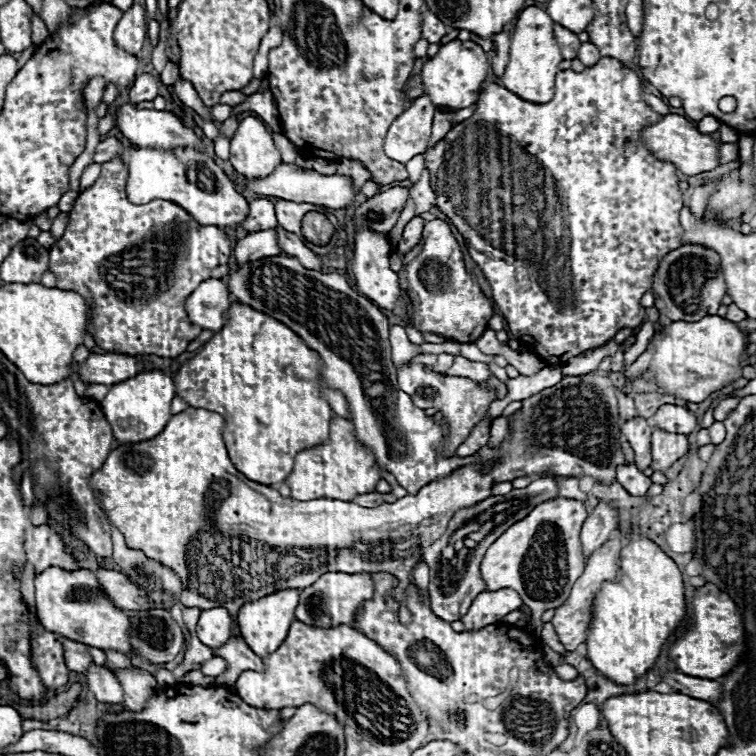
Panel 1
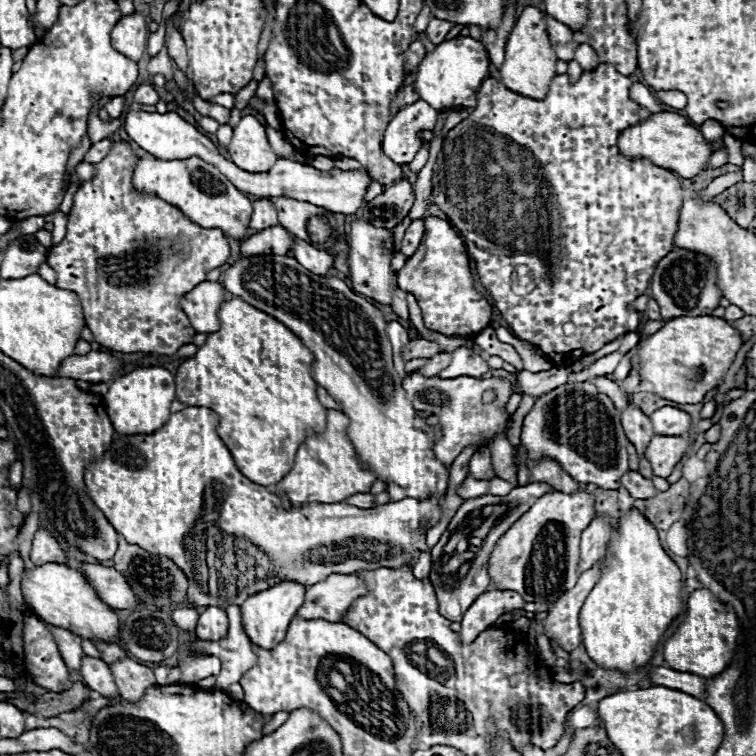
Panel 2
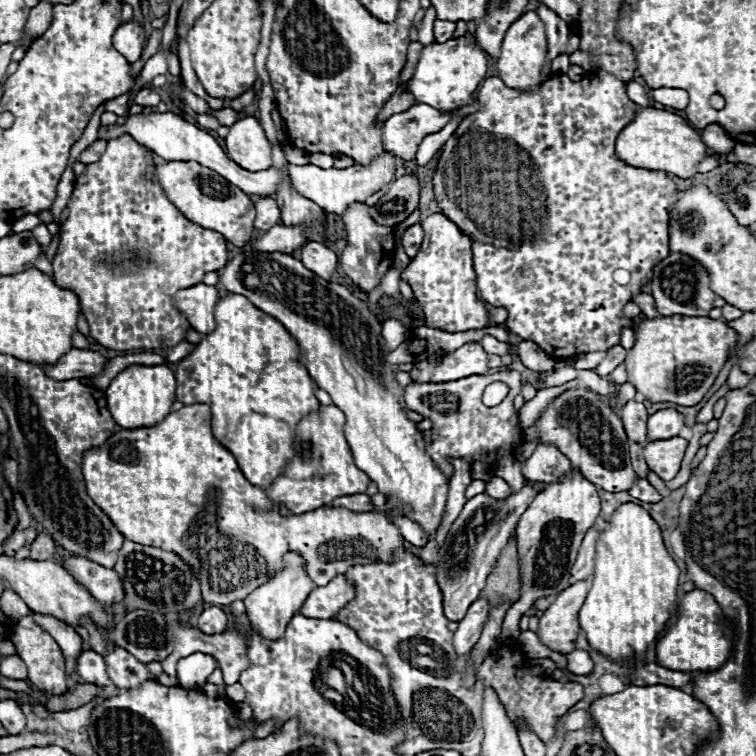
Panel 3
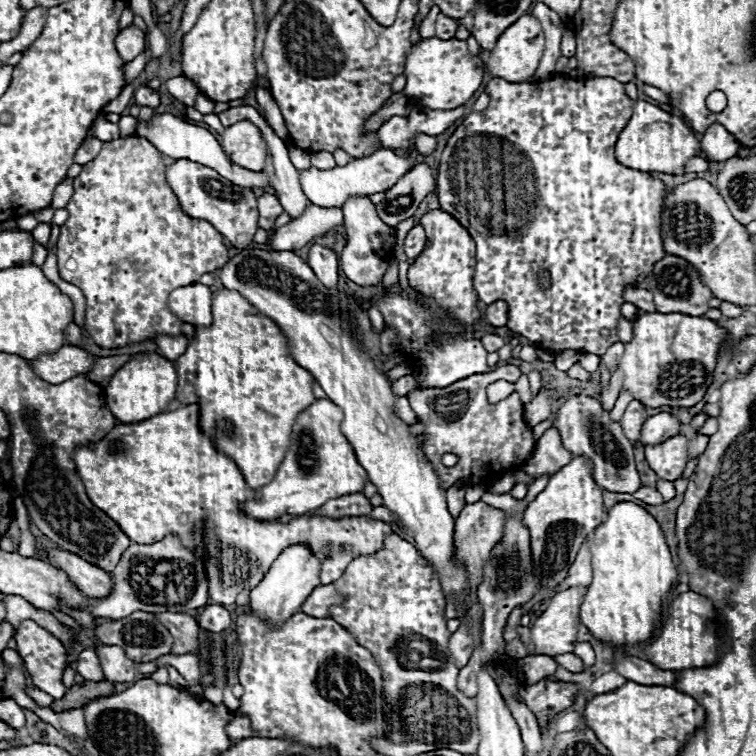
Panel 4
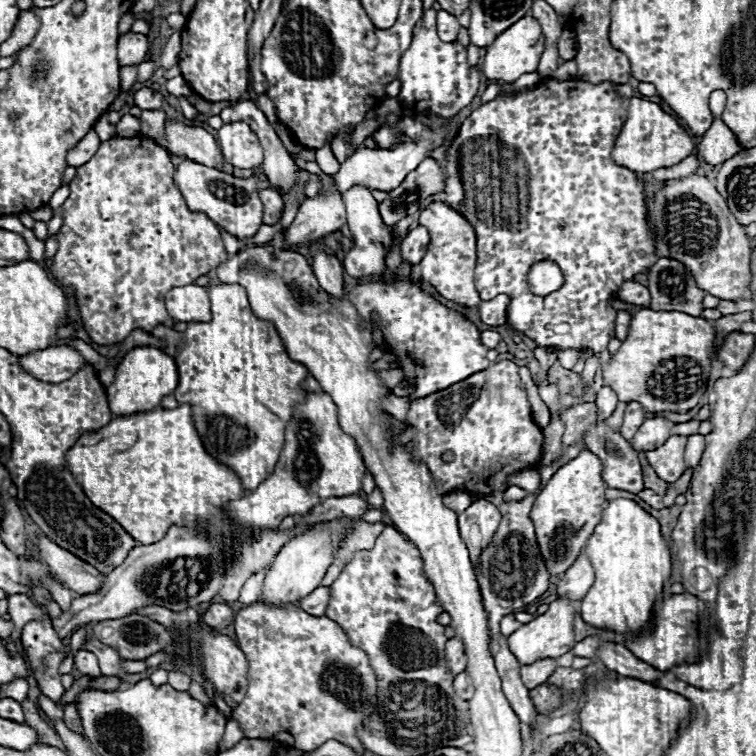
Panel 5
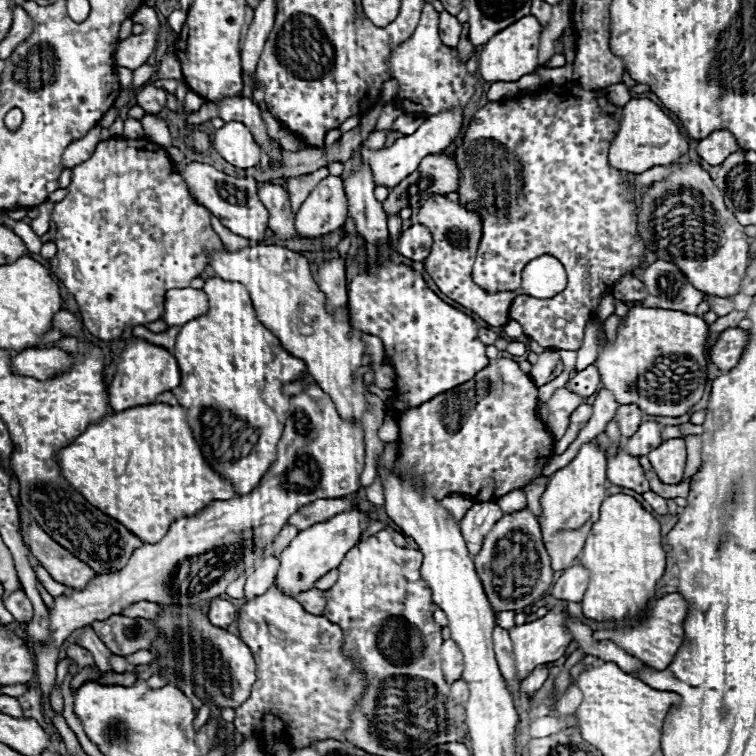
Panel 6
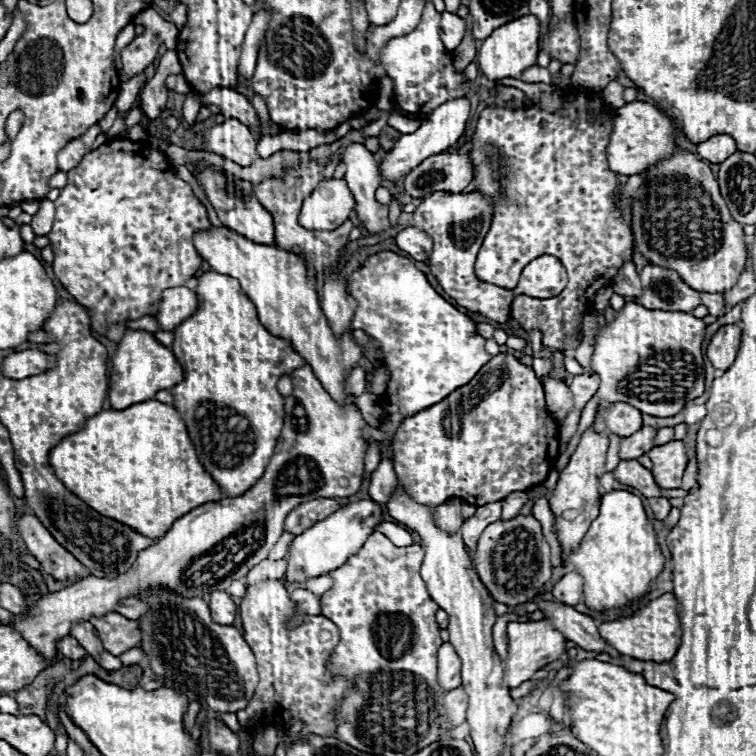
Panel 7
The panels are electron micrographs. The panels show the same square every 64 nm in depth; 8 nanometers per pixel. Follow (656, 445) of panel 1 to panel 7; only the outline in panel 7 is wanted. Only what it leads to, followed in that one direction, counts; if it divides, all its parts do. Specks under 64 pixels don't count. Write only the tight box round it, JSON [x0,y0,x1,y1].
[648,444,686,488]

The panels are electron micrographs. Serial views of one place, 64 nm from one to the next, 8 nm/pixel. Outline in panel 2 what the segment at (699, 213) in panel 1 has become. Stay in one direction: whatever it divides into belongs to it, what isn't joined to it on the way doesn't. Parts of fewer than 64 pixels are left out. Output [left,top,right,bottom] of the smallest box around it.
[696,171,743,198]

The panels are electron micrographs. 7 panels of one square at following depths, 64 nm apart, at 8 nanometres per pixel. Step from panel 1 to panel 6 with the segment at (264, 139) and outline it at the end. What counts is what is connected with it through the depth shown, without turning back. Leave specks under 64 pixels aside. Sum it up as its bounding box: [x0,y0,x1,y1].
[212,122,260,168]

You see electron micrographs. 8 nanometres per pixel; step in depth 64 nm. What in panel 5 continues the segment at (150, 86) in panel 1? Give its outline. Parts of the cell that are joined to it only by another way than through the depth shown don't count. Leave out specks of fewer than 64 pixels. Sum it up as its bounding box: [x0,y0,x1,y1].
[134,88,164,110]

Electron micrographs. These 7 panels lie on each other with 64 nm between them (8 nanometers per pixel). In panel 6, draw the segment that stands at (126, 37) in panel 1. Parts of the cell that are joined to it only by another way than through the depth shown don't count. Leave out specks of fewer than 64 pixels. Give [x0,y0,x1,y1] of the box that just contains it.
[116,18,160,70]

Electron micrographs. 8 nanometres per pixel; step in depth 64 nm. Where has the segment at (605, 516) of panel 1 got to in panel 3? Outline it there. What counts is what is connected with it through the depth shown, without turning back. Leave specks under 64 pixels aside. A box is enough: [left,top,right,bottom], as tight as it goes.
[570,526,600,584]

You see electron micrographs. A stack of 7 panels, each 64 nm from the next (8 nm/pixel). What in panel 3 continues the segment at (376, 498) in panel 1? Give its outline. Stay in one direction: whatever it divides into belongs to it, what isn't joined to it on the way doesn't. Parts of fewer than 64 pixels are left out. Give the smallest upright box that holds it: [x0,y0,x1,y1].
[328,494,374,512]

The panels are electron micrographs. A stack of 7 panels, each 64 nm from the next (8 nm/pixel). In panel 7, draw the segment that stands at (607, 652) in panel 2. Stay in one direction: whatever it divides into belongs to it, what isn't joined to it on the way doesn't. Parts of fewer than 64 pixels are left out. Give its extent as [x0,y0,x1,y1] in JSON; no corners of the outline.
[566,490,664,612]

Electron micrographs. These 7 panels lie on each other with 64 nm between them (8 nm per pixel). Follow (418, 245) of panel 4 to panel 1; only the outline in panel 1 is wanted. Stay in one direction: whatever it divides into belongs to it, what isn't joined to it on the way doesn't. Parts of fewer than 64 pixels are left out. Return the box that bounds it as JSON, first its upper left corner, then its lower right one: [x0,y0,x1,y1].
[398,216,424,254]

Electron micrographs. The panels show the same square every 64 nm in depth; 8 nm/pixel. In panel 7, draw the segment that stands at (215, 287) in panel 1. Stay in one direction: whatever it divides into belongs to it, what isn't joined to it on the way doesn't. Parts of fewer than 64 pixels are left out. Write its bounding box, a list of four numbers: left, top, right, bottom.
[156,286,198,332]

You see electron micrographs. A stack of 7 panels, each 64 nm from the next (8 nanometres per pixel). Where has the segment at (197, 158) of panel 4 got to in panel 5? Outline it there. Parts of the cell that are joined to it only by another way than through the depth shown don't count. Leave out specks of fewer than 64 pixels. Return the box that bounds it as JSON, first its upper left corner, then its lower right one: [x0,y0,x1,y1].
[158,120,222,170]

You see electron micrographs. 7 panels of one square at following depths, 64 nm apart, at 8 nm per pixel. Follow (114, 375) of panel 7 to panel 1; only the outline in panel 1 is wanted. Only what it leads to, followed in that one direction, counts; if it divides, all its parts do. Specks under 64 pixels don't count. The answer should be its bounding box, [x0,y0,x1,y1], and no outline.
[102,370,174,442]

